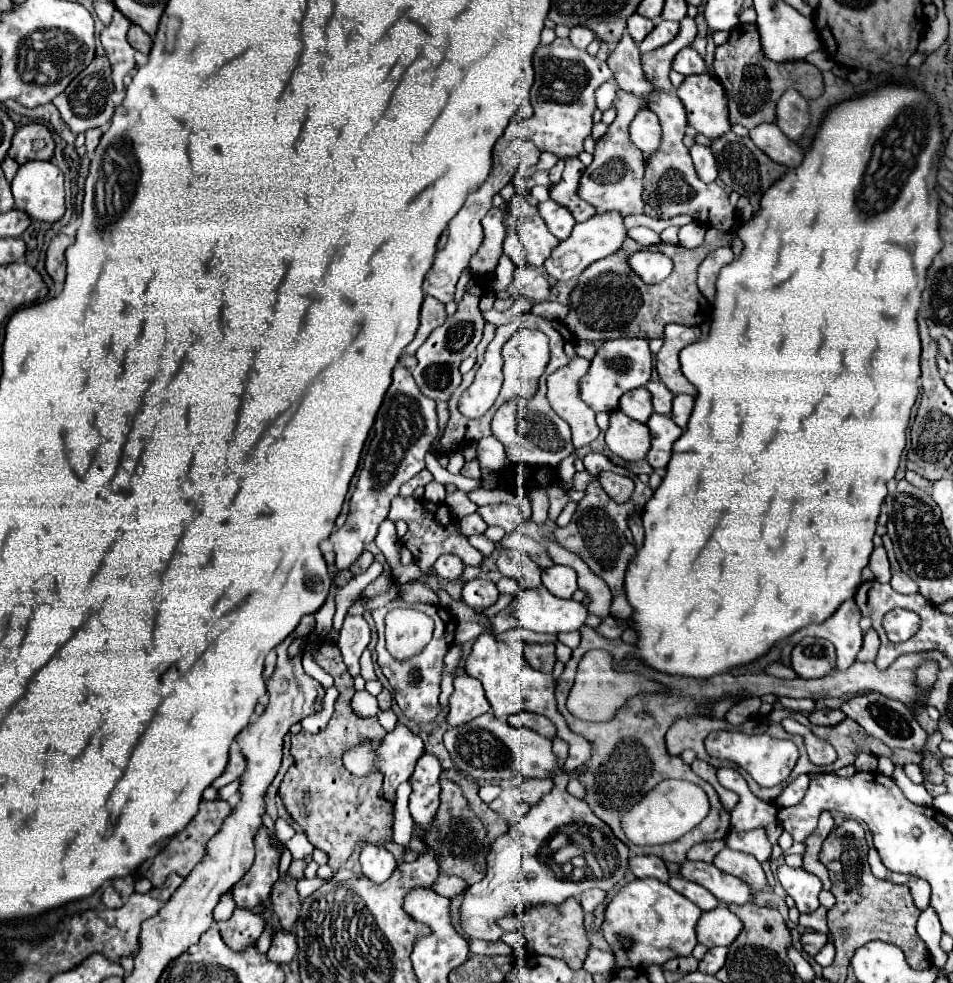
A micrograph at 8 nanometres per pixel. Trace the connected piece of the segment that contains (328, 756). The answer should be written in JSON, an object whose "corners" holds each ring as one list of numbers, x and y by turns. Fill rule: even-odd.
{"corners":[[321,639,321,643,313,649,313,655,317,665,323,667,335,679,335,687,341,691,341,695,335,703,335,713,325,731,321,731,319,735,311,735,307,731,291,735,293,765,287,769,281,781,279,797,287,813,293,817,293,821,301,825,307,839,317,849,329,855,329,867,337,871,351,857,357,843,365,841,365,843,383,845,393,839,393,833,389,831,389,819,393,819,393,803,387,799,379,799,383,782,382,774,375,772,365,779,357,779,341,763,341,755,345,749,355,747,365,739,381,739,385,737,387,731,381,727,375,717,361,719,353,713,349,705,354,695,353,677,349,675,337,647],[301,791,305,793,305,801,295,819,295,793]]}

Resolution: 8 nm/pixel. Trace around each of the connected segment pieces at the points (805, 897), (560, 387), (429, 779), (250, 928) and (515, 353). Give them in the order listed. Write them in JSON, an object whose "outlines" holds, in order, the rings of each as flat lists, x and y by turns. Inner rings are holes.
{"outlines":[[[781,865,777,869,777,879,783,885,783,889,787,891,787,895,795,899,799,913,813,913,819,907,817,895,821,891,821,881,815,875,803,869]],[[575,357,569,365,561,367,559,371,547,377,547,399,553,411,569,423,575,449,589,445,599,435,595,411,591,411,591,407,587,407,583,399,579,399,579,379,587,375,587,367,587,359]],[[423,753,419,763,415,763,415,771,409,779,411,795,409,795,409,809,411,817,417,825,427,827,431,823,437,807,439,807,439,775,441,763,433,753]],[[237,907,233,917,227,921,219,921,217,927,221,931,223,941,231,949,239,951,259,939,259,935,265,931,265,919,261,913,255,913,247,907,243,907,243,909]],[[519,329,515,331,509,341,503,345,503,375,505,375,505,381,503,381,503,389,501,389,501,405,511,401,511,399,517,399,517,397,525,397,529,399,531,395,535,395,537,391,537,385,539,385,539,377,543,375,549,359,551,359,551,353,549,353,549,339,545,333,541,331,535,331,535,329]]]}

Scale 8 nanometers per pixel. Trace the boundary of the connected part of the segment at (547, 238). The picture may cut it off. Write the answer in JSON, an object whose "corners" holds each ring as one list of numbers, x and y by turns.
{"corners":[[517,193,511,199,511,209,517,223,519,239,527,253,527,263,533,267,541,267,551,255,551,249,559,243,559,239,549,233,547,225,537,213,537,207,531,207,523,195]]}

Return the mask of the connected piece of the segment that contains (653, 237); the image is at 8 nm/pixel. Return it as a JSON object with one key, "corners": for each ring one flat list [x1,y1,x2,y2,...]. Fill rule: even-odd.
{"corners":[[634,227,628,230,628,234,641,234,642,245,652,246,661,242,660,236,647,227]]}

